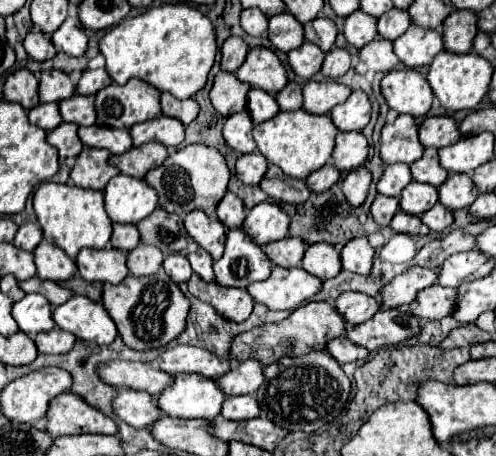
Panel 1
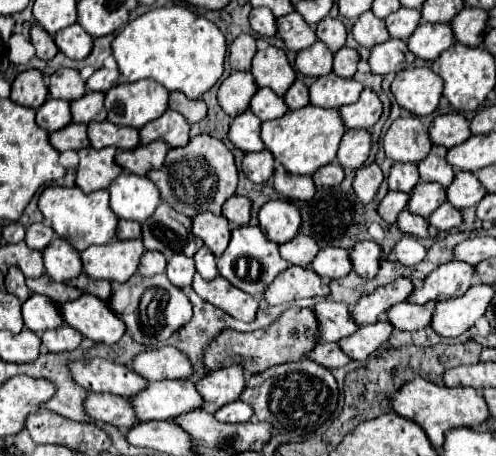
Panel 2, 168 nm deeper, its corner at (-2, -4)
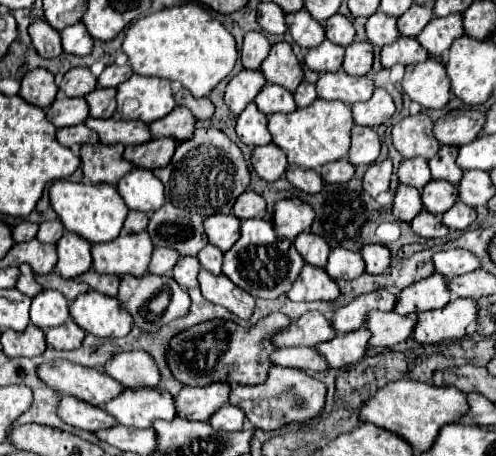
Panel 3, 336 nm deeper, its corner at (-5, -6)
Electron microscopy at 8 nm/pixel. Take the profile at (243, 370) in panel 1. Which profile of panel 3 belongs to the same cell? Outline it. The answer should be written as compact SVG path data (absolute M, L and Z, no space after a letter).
M210 384L204 388L190 388L184 386L176 396L176 416L184 420L196 420L196 422L206 422L210 416L228 402L230 394L230 384Z

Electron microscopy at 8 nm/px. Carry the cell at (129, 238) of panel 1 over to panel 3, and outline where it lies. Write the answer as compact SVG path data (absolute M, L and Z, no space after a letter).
M132 210L124 222L122 234L132 234L132 232L142 232L148 226L148 214L146 212L136 212Z

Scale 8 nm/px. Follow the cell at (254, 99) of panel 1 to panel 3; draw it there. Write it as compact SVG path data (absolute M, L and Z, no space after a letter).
M266 84L260 94L256 96L256 106L264 112L264 114L274 114L274 112L294 112L296 110L296 102L292 98L292 92L288 92L282 86L276 84Z

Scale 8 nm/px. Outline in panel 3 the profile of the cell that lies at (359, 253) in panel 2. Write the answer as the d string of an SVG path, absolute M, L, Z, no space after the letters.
M366 244L362 248L368 274L382 274L390 266L390 250L384 244Z

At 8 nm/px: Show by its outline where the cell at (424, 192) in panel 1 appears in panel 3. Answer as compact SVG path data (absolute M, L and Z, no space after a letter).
M430 180L422 190L422 202L428 212L440 216L458 200L458 188L446 180Z

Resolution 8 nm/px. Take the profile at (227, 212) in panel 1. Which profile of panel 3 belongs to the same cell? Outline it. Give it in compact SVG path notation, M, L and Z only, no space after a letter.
M246 190L244 194L238 196L238 200L234 204L234 214L240 220L246 220L246 218L256 218L264 208L266 208L266 200L260 194L256 194L254 190Z

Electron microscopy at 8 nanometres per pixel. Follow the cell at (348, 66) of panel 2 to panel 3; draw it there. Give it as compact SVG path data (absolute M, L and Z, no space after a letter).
M354 42L346 48L346 58L344 58L344 70L352 76L364 76L370 72L374 62L372 54L372 44L370 42Z

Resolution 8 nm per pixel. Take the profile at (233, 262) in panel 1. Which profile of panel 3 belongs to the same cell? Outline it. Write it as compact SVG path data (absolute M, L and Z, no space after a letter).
M250 218L242 222L240 240L228 252L224 252L222 274L254 298L274 300L290 290L304 264L306 262L294 248L292 240L276 236L272 222L266 222L262 218Z

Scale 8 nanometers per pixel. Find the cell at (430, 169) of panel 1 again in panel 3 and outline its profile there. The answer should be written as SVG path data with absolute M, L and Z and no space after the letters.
M442 146L438 154L430 160L432 178L446 180L458 186L462 180L462 168L456 164L456 156L458 156L458 146Z

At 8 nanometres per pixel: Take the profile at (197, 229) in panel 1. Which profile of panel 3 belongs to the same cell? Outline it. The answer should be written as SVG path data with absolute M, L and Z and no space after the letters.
M214 214L204 220L204 230L210 244L226 252L240 238L240 220L232 214Z

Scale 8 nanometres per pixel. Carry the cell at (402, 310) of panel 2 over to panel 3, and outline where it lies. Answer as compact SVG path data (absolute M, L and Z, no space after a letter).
M372 310L366 314L366 328L370 330L372 338L368 346L394 346L406 340L416 326L416 314L400 316L394 312L378 312Z

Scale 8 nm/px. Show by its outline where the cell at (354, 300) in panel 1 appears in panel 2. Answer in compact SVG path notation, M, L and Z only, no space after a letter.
M319 302L315 304L315 314L321 328L319 342L339 342L359 330L345 302Z

